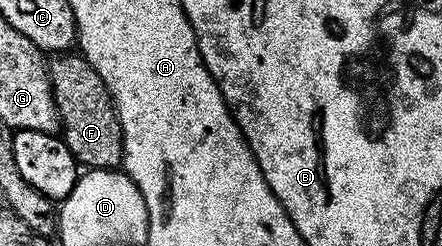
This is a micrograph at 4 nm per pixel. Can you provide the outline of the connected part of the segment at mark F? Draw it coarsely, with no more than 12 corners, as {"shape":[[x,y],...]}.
{"shape":[[83,55],[49,59],[63,140],[87,169],[119,169],[124,133]]}

